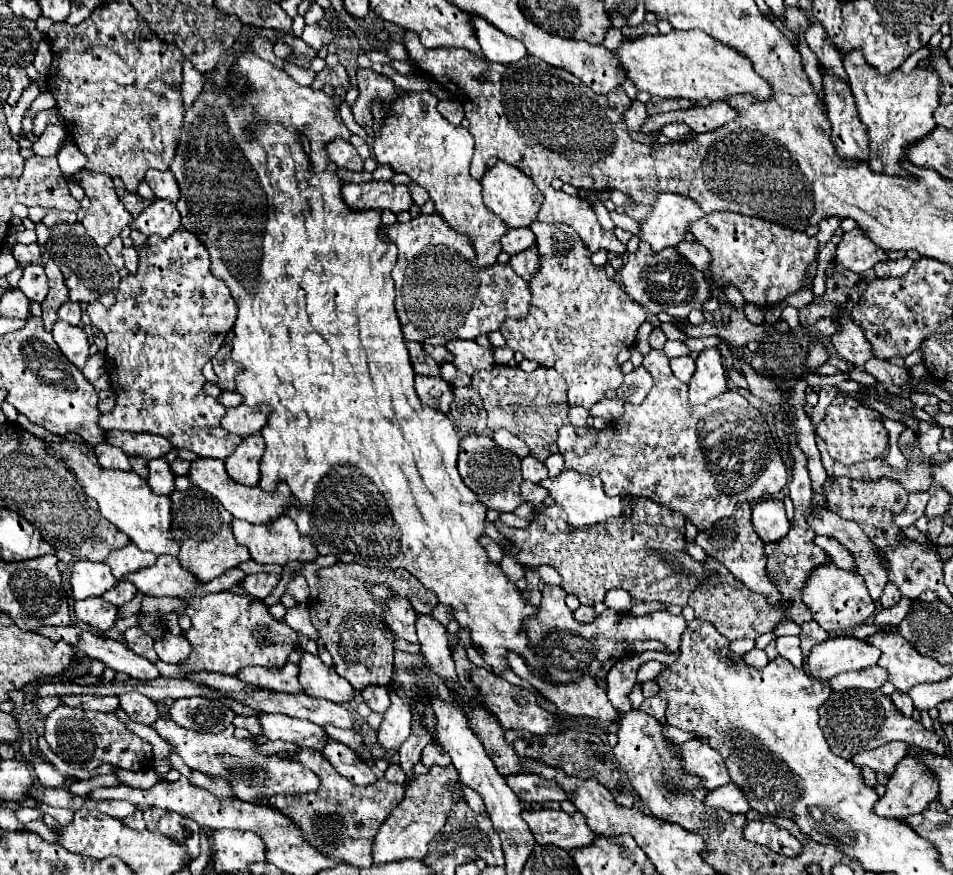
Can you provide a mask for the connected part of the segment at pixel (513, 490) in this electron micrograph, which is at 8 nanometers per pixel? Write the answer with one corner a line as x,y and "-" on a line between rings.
465,436
461,440
459,450
459,474
463,482
479,496
479,502
487,508
493,508
497,512
513,512
517,506
523,504
519,484
521,478
521,460
513,456
513,452
505,452
503,448
497,448
493,438
489,436

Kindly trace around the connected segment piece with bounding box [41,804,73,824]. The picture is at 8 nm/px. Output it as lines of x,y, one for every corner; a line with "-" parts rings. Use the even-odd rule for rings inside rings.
41,804
41,808
43,808
43,812
45,812
45,814
53,816
59,824
69,824
69,822
71,822
71,818
73,818
73,812
67,812
67,810
51,808
51,806
45,806
45,804

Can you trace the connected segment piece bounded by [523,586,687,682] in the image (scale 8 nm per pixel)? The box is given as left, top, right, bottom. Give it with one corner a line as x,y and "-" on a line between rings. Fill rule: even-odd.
545,586
543,598
537,614
523,620
523,628
527,632
529,648
533,648
535,656
541,660
543,668
529,668
537,678
551,682
569,682
575,676
589,674
593,678
605,678
609,668
625,654
625,644
633,640
659,640
667,644
667,652
673,654
679,650
681,632
685,630
685,618
673,616
669,612
651,612
641,618
631,616
629,612
605,610
591,624
579,624
573,618
573,612
565,604
567,592
561,586

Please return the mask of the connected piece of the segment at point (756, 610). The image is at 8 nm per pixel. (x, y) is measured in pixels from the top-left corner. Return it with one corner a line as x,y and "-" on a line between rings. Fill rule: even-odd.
707,558
705,566
711,570
711,580
707,580
689,596
689,606
695,610
695,618
711,622
729,640
755,640
761,634
773,632
777,628
779,620
783,618
784,606
776,609
767,605
764,596
749,592
723,564
717,564
713,558

